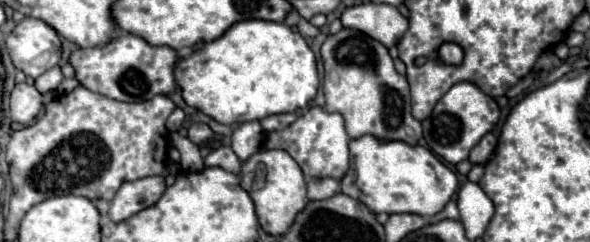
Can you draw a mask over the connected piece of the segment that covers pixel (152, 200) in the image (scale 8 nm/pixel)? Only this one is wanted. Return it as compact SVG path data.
M148 176L136 182L126 182L120 186L114 200L110 202L108 218L112 222L128 220L130 216L154 206L164 190L166 182L162 176Z

